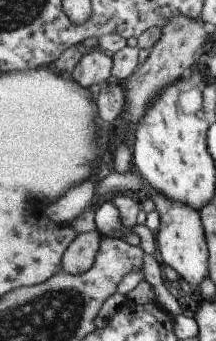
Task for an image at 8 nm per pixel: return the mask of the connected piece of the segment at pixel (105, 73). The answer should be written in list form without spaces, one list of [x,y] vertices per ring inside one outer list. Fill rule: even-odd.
[[[85,50],[69,76],[81,88],[93,91],[104,81],[112,79],[111,67],[111,57],[99,50]]]

